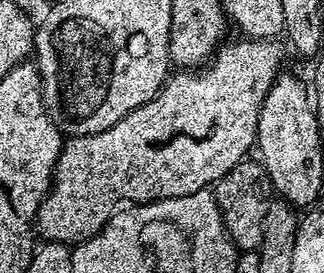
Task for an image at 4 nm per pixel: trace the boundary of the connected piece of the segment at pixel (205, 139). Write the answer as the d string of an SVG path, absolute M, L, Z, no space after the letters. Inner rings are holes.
M240 40L238 44L225 43L212 57L210 66L169 75L155 98L114 122L110 130L71 137L56 163L52 191L41 202L36 215L35 227L39 235L41 232L45 241L57 244L83 244L98 236L125 202L132 206L151 204L153 200L203 192L234 170L234 166L251 153L248 151L253 151L262 104L273 82L281 75L280 63L284 60L279 46L272 40Z

